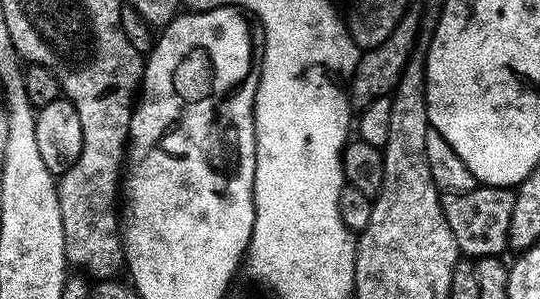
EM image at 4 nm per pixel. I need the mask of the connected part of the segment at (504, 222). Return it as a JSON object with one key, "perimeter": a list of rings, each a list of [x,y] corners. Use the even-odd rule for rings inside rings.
{"perimeter":[[[478,186],[470,192],[451,192],[441,201],[441,209],[455,234],[458,253],[469,258],[501,256],[509,248],[511,214],[515,211],[516,191],[513,188]]]}

